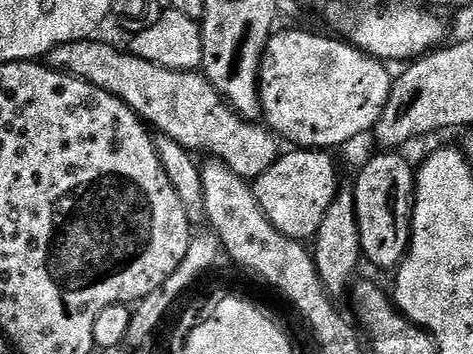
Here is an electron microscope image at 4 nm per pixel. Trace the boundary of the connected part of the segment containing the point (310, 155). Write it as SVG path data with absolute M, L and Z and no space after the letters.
M294 148L291 154L283 153L259 178L253 179L254 195L264 208L264 216L284 236L305 243L317 235L320 223L324 220L332 200L340 189L338 166L334 163L333 153L313 148Z

